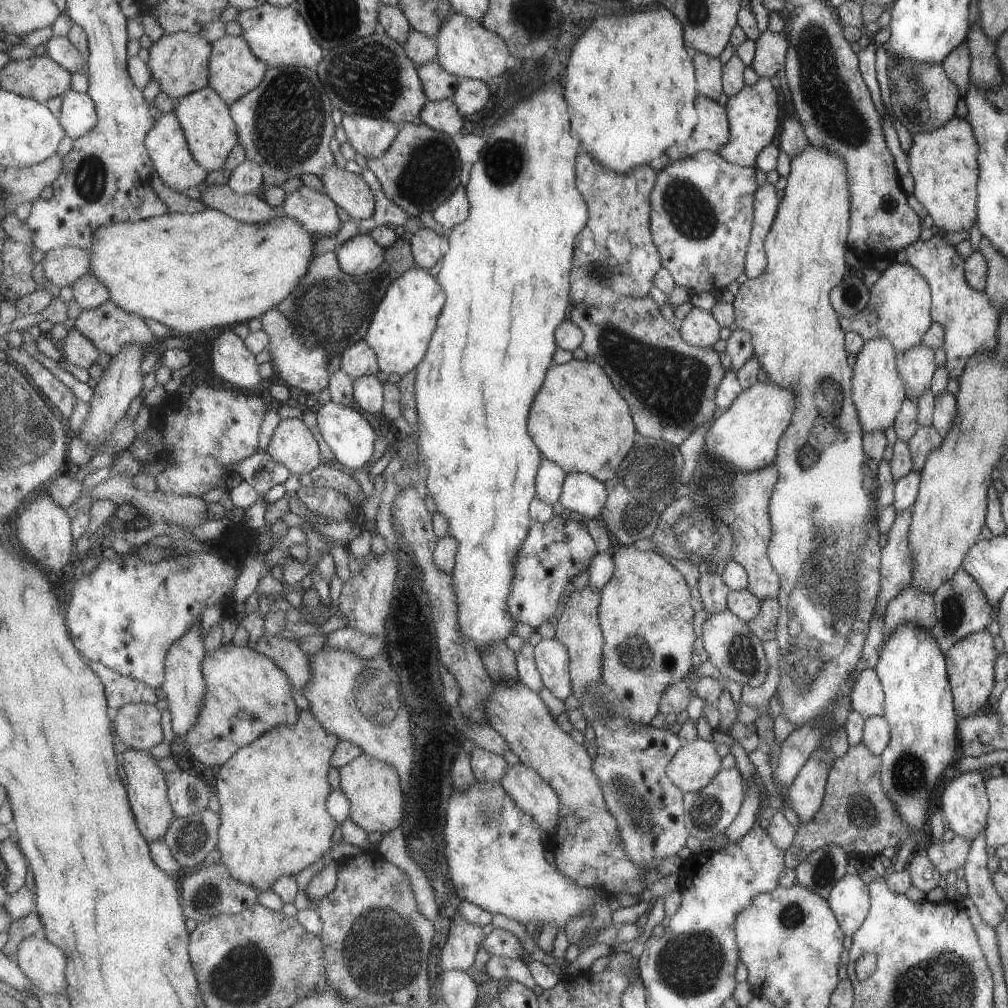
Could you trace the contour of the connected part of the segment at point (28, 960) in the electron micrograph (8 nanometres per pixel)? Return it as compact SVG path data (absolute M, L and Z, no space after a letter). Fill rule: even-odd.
M39 932L28 936L20 944L15 960L31 979L39 996L65 992L68 980L65 974L65 951Z

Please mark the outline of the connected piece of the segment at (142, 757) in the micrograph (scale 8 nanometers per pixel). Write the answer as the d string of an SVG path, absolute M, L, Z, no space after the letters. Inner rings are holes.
M128 747L122 756L125 760L123 766L125 766L127 774L127 792L131 796L131 806L137 816L139 830L143 832L143 836L147 836L147 840L151 840L151 843L159 839L164 840L167 829L175 820L174 810L168 795L166 772L148 751Z

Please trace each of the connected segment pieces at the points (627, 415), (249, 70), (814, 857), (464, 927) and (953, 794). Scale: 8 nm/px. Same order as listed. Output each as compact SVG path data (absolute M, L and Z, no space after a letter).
M586 359L551 365L543 388L539 388L539 396L535 396L535 404L531 404L531 424L527 424L527 432L533 434L531 440L535 440L542 456L557 464L565 475L587 473L605 482L615 474L618 464L631 450L634 437L638 436L629 405L609 378L597 363Z
M225 34L224 37L213 41L212 44L208 85L216 90L223 97L223 100L227 101L227 104L232 105L244 94L257 88L265 80L267 71L271 66L258 59L258 56L253 52L250 44L242 34L238 36Z
M823 845L810 852L794 868L796 882L827 900L833 883L845 874L848 862L842 846Z
M460 913L455 916L440 958L444 972L468 971L476 963L477 953L485 939L482 926L473 924Z
M980 769L964 771L950 780L940 794L939 809L947 820L947 826L955 835L971 842L978 832L984 830L989 815L989 796L987 796L985 778Z

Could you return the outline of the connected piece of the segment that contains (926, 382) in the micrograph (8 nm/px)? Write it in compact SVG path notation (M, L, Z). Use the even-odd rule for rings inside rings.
M922 342L897 354L897 367L904 382L906 398L915 402L930 386L937 370L933 362L933 350Z

